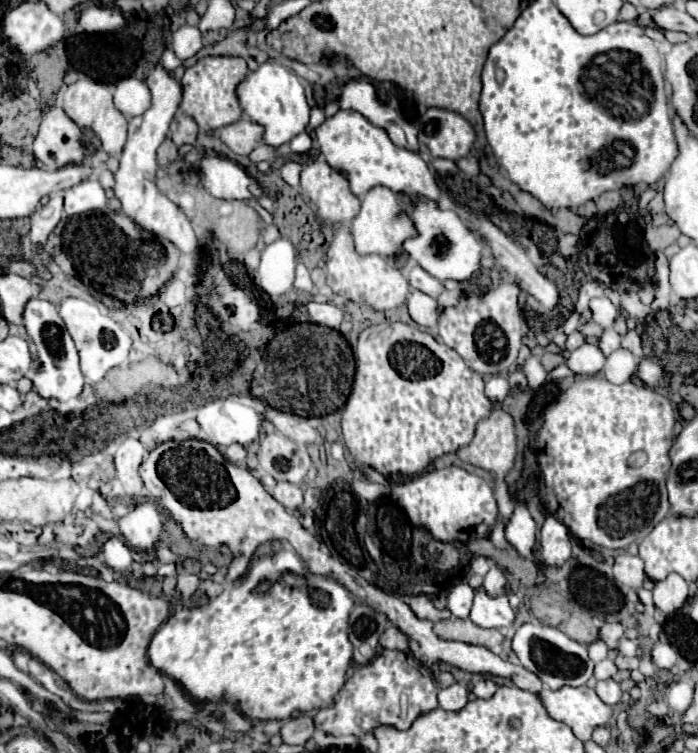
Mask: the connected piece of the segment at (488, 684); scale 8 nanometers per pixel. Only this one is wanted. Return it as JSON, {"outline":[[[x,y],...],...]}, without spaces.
{"outline":[[[479,680],[475,686],[473,686],[473,694],[477,696],[477,698],[491,698],[493,694],[495,694],[495,690],[497,690],[497,686],[493,684],[493,680]]]}

